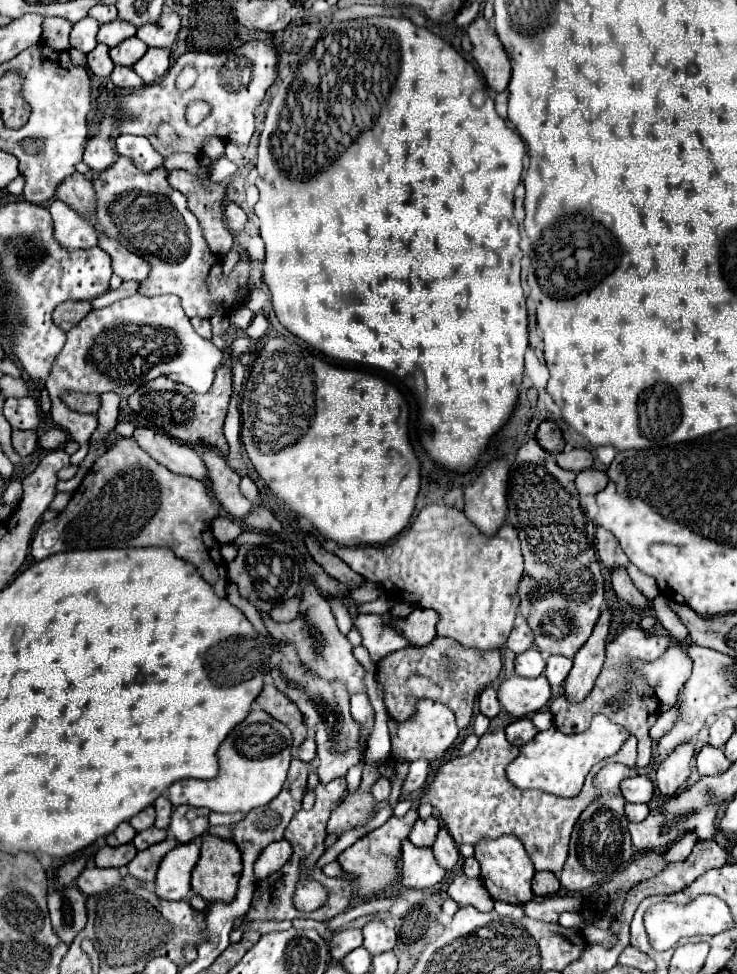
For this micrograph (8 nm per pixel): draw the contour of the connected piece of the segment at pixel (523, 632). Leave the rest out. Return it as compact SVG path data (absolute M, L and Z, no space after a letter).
M527 623L515 627L507 639L507 647L513 651L513 653L523 653L527 649L535 648L534 636L531 627Z

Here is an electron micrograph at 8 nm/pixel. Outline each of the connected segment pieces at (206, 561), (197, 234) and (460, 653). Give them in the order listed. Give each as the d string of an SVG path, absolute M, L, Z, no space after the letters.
M117 437L107 453L89 469L69 505L53 521L39 525L31 541L31 555L35 561L41 561L49 555L75 549L169 547L179 559L195 565L217 597L225 597L225 563L209 529L209 521L219 513L221 507L205 483L167 471L167 467L137 447L133 437Z
M119 155L117 161L97 177L93 187L97 191L97 219L101 229L151 265L147 279L139 281L141 295L177 295L189 319L209 319L213 315L213 303L223 303L217 305L217 309L227 315L235 303L241 305L249 297L247 281L253 259L239 261L229 275L223 273L221 261L209 249L197 217L187 209L185 195L169 187L163 167L145 173L137 169L129 157Z
M435 637L429 645L425 647L405 647L393 655L387 655L383 659L381 665L377 665L377 679L383 683L385 687L385 705L389 715L395 721L405 721L407 717L413 715L413 703L417 699L433 699L439 701L443 705L447 705L455 717L457 717L457 725L459 729L465 729L471 723L473 717L473 703L479 691L483 691L489 683L493 683L497 679L501 671L501 659L499 659L499 651L479 651L479 649L467 649L461 647L455 639L447 639L447 637Z

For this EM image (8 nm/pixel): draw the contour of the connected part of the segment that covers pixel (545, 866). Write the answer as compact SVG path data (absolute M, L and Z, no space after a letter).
M503 731L485 733L477 745L477 749L465 757L455 757L447 761L439 773L435 775L429 789L421 795L421 803L429 803L439 811L441 821L447 825L447 831L457 843L477 843L481 837L501 837L501 835L517 835L533 865L535 871L551 871L559 877L565 859L567 859L567 845L571 837L571 829L581 815L581 811L595 799L593 789L593 775L611 762L626 764L634 768L637 758L637 740L630 735L623 747L612 757L597 763L577 797L563 799L557 795L549 795L537 789L517 789L505 777L505 767L519 755L519 749L511 745Z

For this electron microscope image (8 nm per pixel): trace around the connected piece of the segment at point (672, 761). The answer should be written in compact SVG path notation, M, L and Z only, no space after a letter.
M681 743L677 745L659 765L657 769L657 787L663 795L673 797L679 787L685 785L689 773L691 773L691 759L695 755L693 743Z

